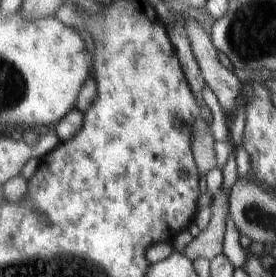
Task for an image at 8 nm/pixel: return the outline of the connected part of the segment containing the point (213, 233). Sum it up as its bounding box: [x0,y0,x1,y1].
[181,189,229,261]

